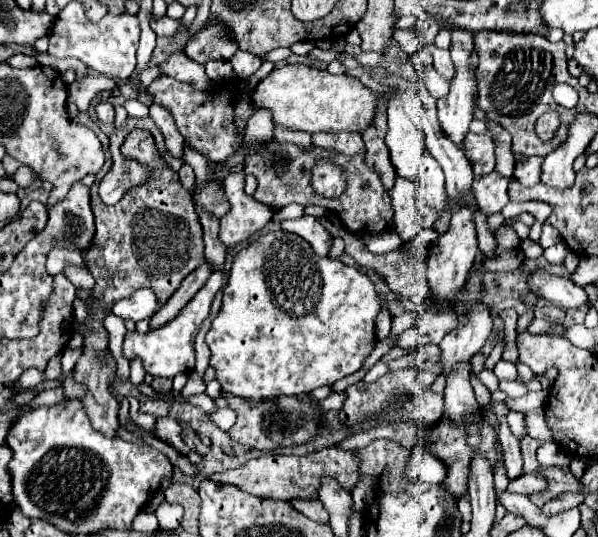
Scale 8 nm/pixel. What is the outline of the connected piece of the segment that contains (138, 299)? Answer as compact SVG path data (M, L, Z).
M140 288L138 292L130 294L128 298L118 300L112 306L112 312L120 318L130 318L134 322L152 318L158 310L158 296L156 292L150 292L150 288Z

